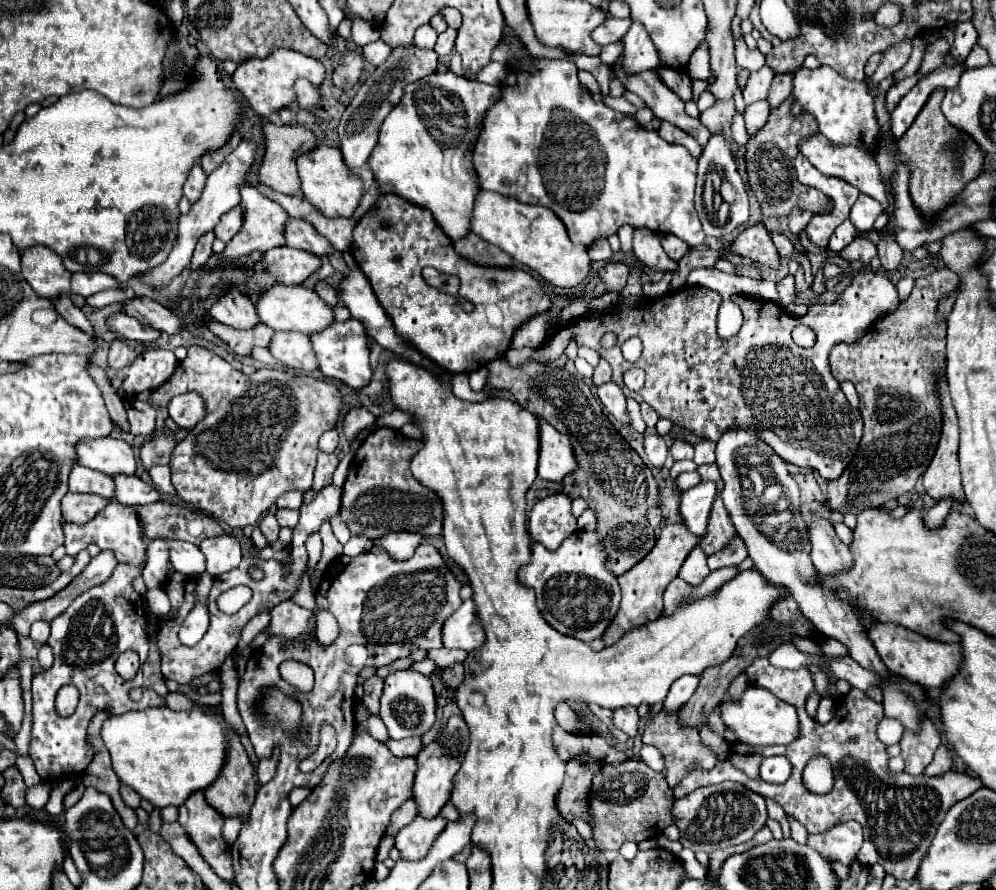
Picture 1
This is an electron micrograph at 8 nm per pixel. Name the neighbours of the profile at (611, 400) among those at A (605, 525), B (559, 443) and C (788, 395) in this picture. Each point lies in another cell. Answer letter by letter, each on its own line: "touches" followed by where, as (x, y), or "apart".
A: touches (600, 402)
B: apart
C: touches (619, 387)

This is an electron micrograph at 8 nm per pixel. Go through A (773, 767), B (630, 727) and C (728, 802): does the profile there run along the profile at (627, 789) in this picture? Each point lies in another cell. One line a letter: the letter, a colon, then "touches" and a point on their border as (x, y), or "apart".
A: apart
B: apart
C: touches (672, 813)

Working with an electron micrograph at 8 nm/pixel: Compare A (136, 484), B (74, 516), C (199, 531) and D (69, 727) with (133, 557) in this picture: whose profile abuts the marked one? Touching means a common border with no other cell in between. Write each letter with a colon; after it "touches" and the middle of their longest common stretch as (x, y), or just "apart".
A: touches (122, 503)
B: touches (90, 519)
C: touches (138, 520)
D: touches (131, 563)

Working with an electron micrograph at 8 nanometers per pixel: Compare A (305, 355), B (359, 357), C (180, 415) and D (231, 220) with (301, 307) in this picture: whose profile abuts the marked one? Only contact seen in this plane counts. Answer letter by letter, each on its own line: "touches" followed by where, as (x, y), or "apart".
A: touches (292, 330)
B: touches (322, 329)
C: apart
D: apart

